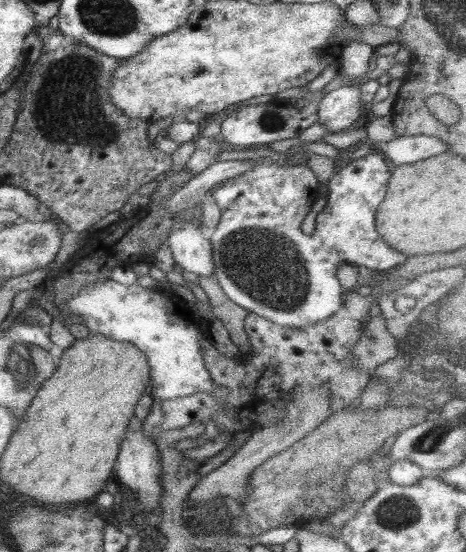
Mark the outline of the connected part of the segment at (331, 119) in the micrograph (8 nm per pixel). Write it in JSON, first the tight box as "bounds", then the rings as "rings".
{"bounds":[316,79,365,133],"rings":[[[356,79],[354,84],[331,90],[316,101],[317,124],[324,126],[328,133],[347,129],[360,116],[362,105],[365,104],[359,99],[360,86],[364,82],[363,79]]]}

